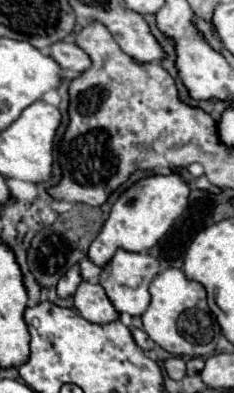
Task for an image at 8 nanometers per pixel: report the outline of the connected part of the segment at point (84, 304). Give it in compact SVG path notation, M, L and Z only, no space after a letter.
M82 281L74 293L74 309L90 323L110 323L118 319L116 309L112 307L110 299L106 297L104 289L98 283Z

